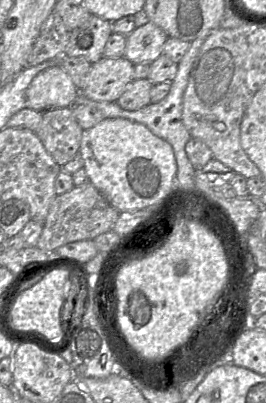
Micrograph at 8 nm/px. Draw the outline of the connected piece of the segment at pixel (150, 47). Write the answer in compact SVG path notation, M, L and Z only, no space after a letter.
M150 21L127 36L124 57L134 65L151 64L163 54L168 38L163 29Z

